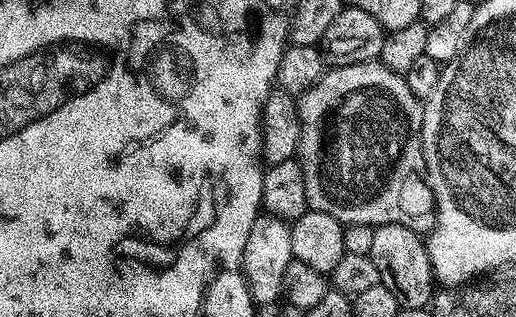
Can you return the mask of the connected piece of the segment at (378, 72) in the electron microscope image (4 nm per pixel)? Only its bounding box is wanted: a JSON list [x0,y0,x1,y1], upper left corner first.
[295,60,437,235]

